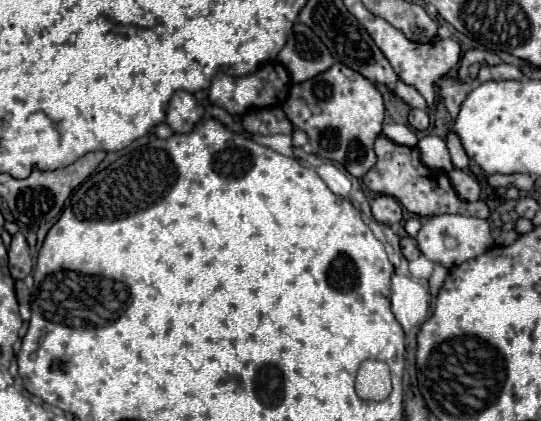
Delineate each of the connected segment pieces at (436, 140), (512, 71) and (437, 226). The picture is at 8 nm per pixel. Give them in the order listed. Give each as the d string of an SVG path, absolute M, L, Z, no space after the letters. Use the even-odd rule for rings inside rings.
M426 135L418 141L418 149L420 149L420 157L424 165L428 165L430 169L444 169L446 173L452 169L448 147L442 137Z
M506 63L498 65L494 73L496 73L496 77L502 77L502 79L518 79L518 77L522 77L518 67L512 67L512 65L506 65Z
M438 215L438 217L426 219L422 223L420 233L416 235L416 241L418 241L418 249L424 253L424 257L428 257L432 263L444 265L448 269L486 253L494 245L488 221L484 221L480 217L464 217L464 215Z

